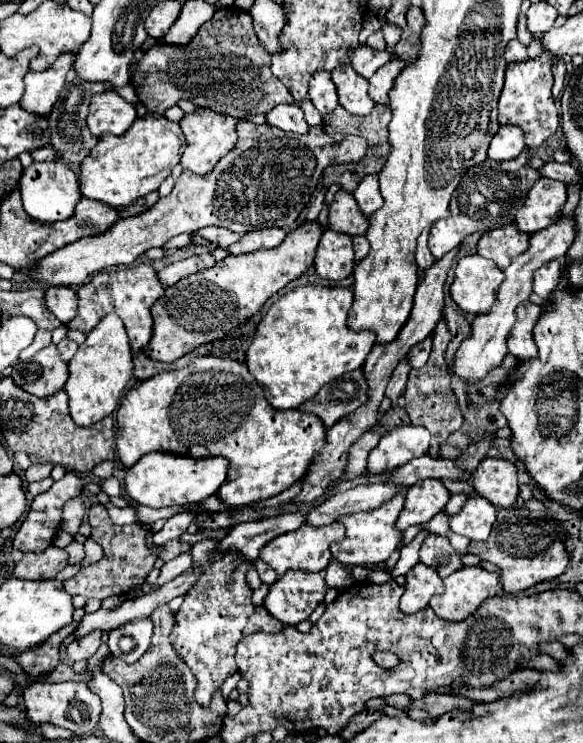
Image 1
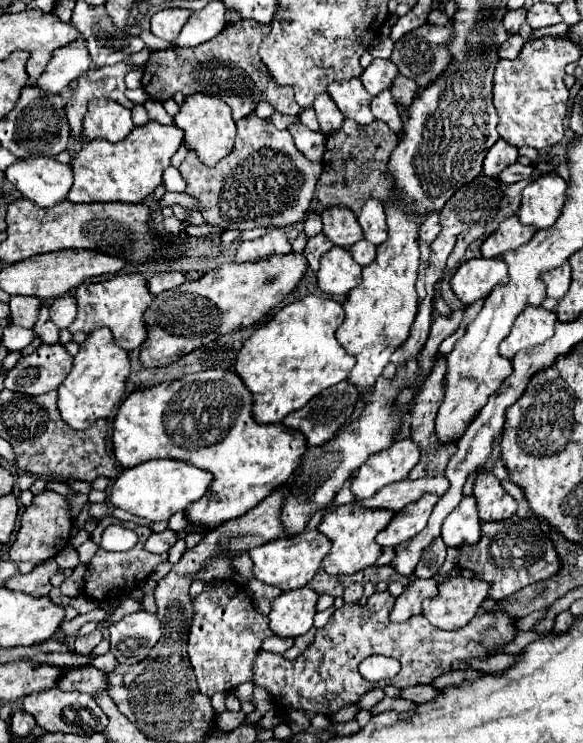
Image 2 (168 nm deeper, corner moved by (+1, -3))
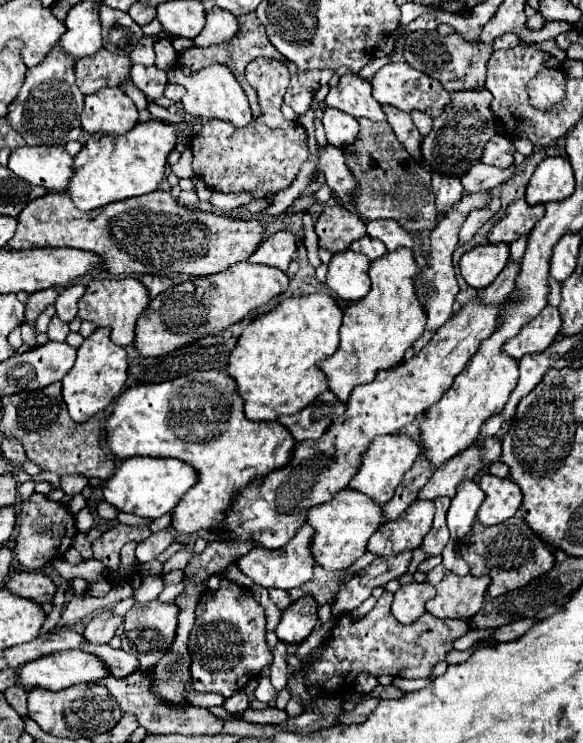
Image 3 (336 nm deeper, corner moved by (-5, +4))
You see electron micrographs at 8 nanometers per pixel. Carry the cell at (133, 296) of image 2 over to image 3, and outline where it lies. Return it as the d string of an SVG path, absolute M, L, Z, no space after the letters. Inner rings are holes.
M123 277L123 279L97 279L87 285L85 295L79 299L79 317L85 321L97 323L97 327L109 327L111 329L111 341L127 347L135 339L135 321L141 315L141 311L149 305L149 293L141 283L137 283L135 277Z

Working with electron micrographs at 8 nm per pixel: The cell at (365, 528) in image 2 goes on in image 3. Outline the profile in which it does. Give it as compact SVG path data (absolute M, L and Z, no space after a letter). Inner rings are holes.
M343 489L335 493L331 501L311 507L307 513L307 523L315 529L311 539L311 555L315 563L329 571L343 571L367 553L367 541L381 525L381 507L369 503L369 499L365 499L359 491Z

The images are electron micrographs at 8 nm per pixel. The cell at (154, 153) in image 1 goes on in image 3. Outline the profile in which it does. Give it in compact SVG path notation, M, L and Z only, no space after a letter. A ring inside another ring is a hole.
M157 119L137 123L125 135L91 135L83 149L73 157L73 177L67 193L75 207L93 211L103 205L151 193L165 177L167 155L177 145L177 127Z

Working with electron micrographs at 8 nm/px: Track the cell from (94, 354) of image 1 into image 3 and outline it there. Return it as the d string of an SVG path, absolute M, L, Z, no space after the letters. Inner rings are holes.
M99 327L93 335L89 335L81 347L77 349L77 361L63 377L63 399L69 407L69 415L73 421L83 423L95 413L103 411L113 399L119 395L127 379L127 355L123 347L117 347L109 339L109 329Z

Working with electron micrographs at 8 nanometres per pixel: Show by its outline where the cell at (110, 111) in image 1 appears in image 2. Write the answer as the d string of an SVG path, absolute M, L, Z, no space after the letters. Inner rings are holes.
M93 98L83 118L83 134L87 140L103 138L119 142L133 130L133 126L131 110L107 98Z

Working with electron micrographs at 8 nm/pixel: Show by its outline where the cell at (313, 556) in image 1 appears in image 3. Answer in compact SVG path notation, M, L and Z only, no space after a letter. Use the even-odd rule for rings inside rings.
M305 523L297 533L295 537L283 545L281 549L277 551L265 551L263 547L253 547L247 555L243 555L241 559L237 559L237 567L241 569L241 573L245 573L247 577L253 579L253 583L261 585L261 587L277 587L277 589L285 589L285 591L291 591L295 587L301 587L305 581L311 579L311 573L313 573L313 557L311 557L311 551L309 551L309 539L313 537L313 529Z

